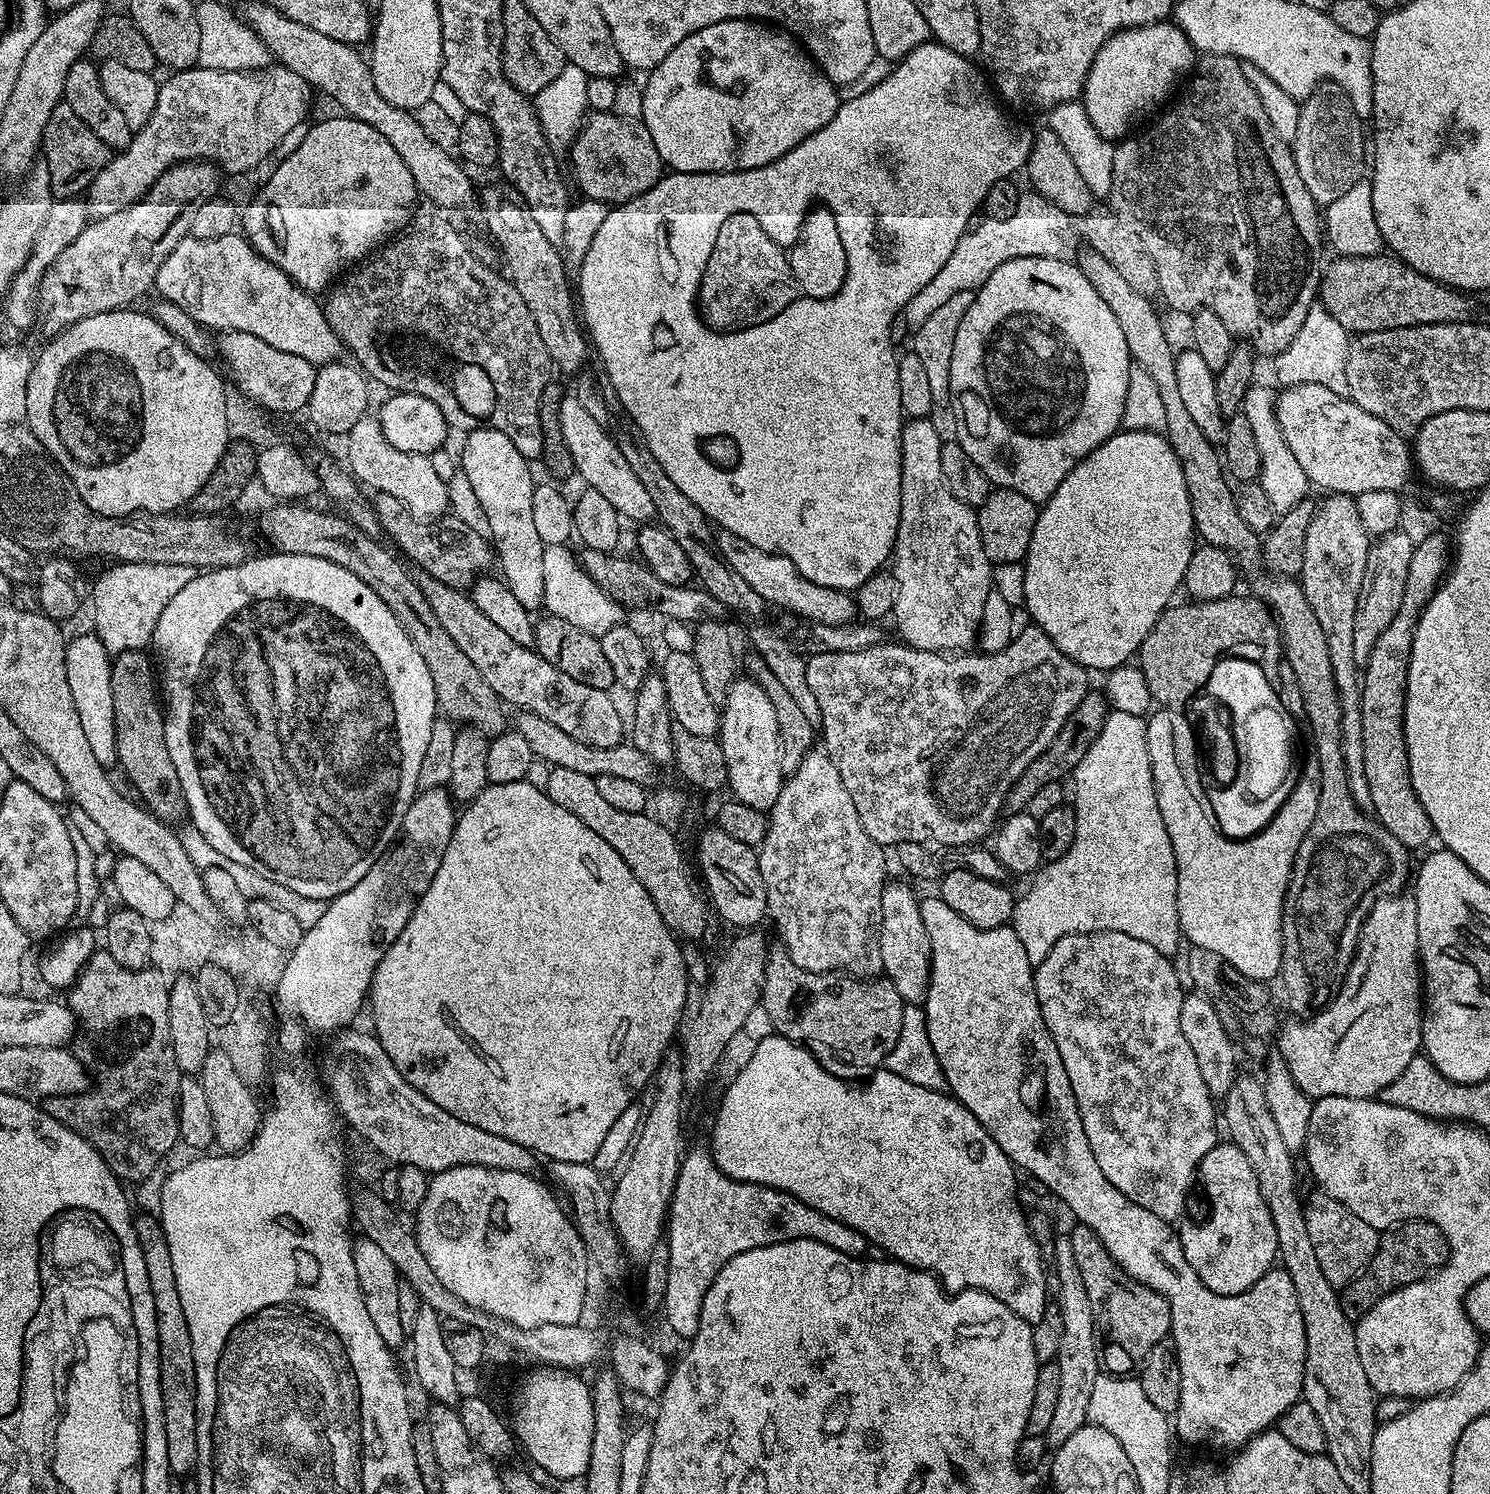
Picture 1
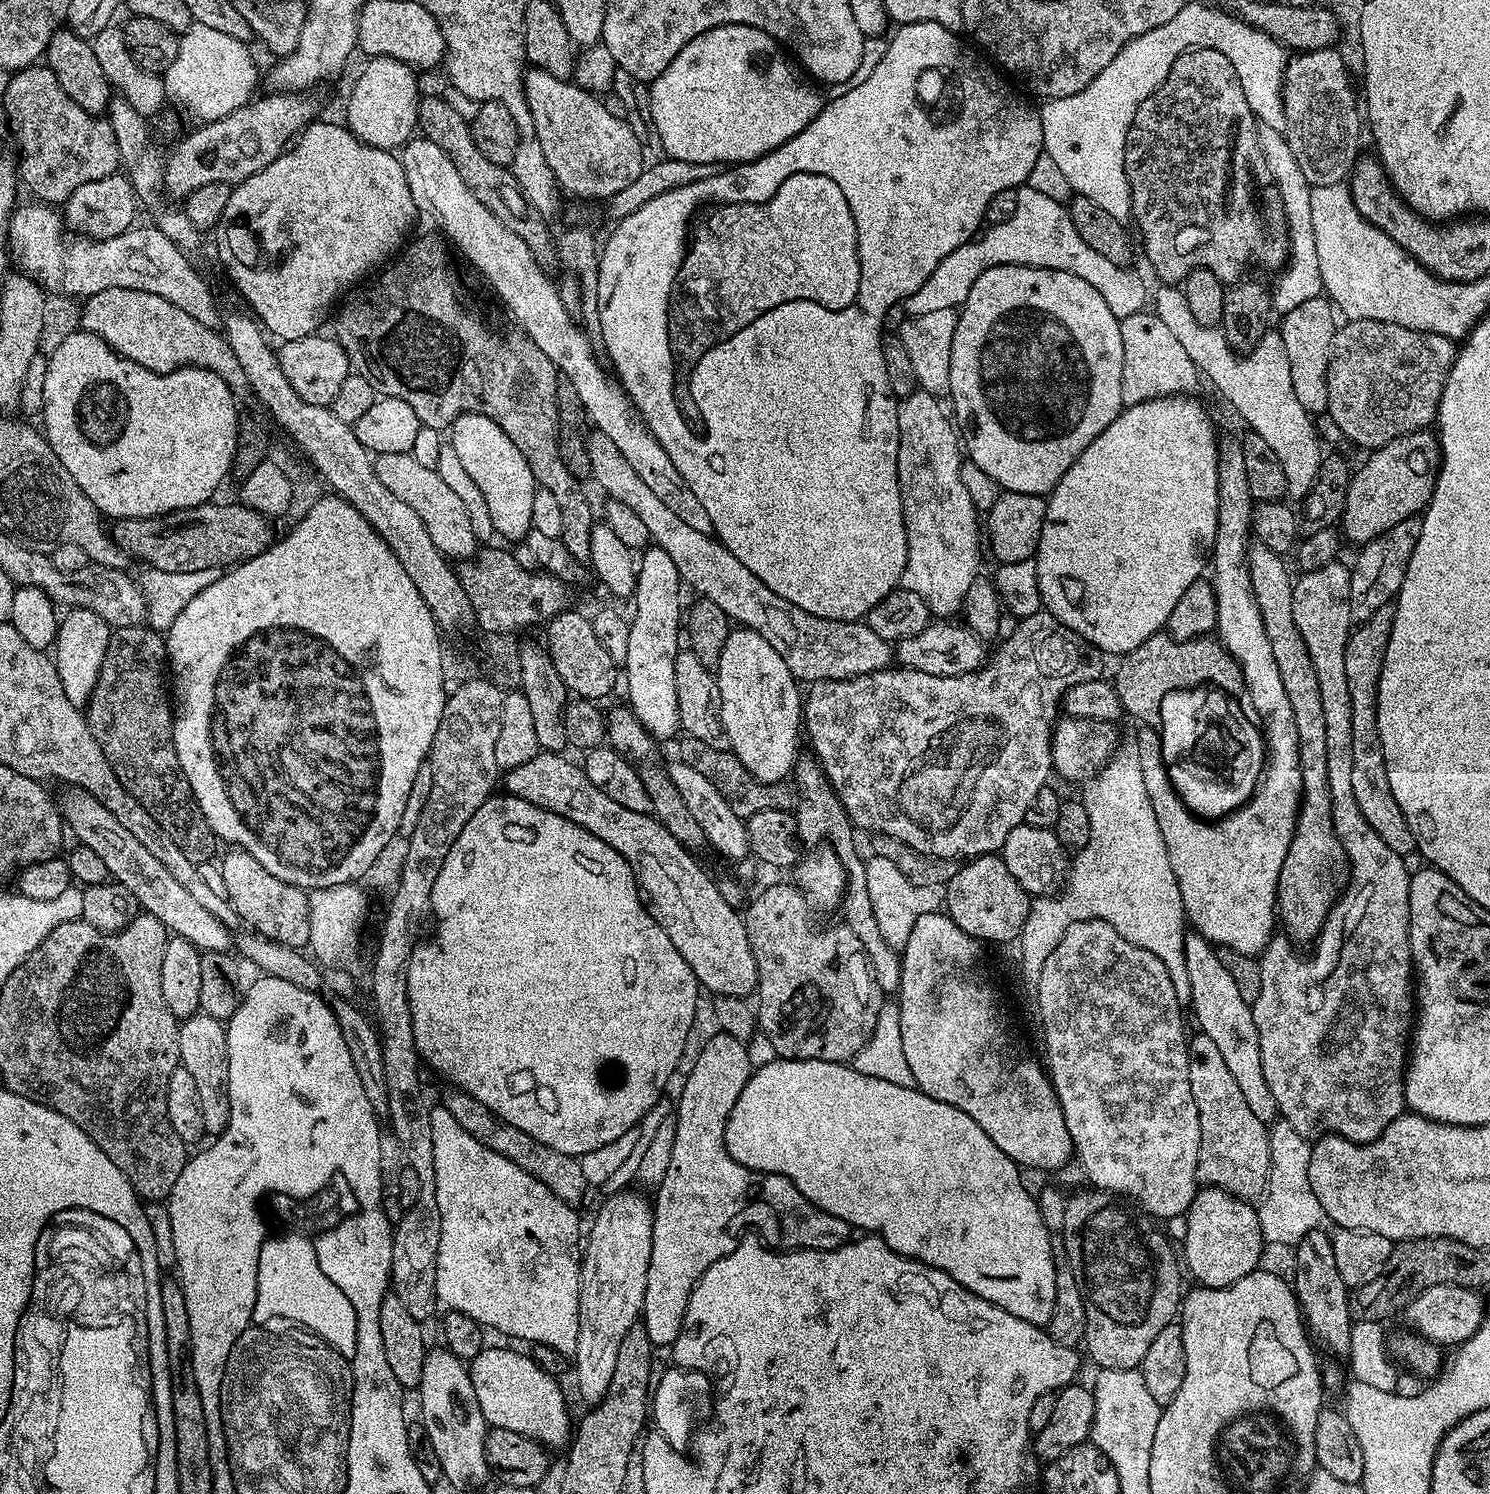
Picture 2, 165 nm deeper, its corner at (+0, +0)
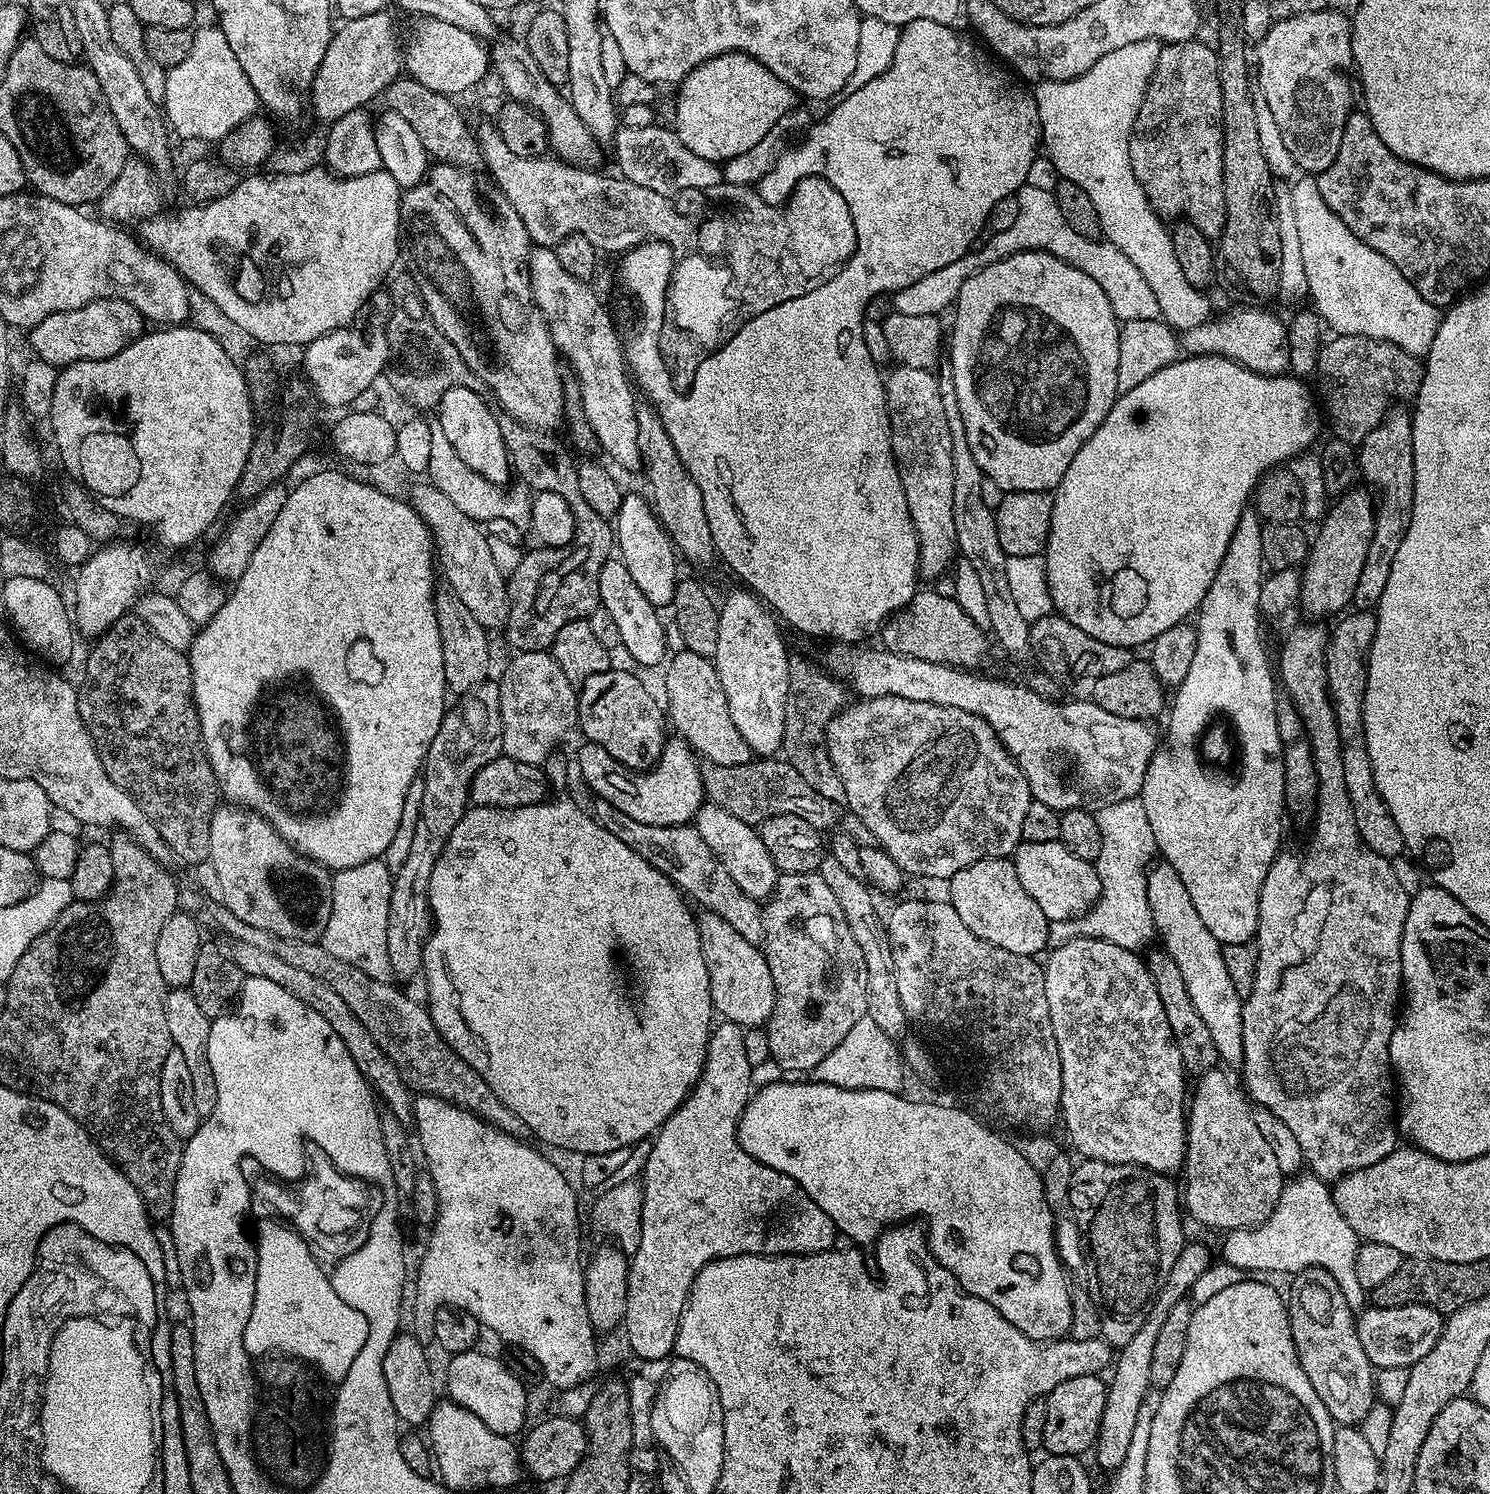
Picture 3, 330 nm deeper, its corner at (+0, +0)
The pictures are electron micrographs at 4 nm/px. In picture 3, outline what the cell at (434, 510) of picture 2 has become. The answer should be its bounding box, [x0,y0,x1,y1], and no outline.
[412,485,508,630]

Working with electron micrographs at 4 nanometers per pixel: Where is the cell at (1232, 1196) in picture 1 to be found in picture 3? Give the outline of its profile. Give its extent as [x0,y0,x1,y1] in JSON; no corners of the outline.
[1094,1243,1212,1474]

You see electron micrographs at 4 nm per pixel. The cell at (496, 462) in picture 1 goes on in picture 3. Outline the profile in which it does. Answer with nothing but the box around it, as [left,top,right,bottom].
[438,384,513,485]

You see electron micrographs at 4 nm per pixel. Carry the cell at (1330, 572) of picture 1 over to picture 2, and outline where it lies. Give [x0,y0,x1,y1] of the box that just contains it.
[1251,562,1414,1144]

